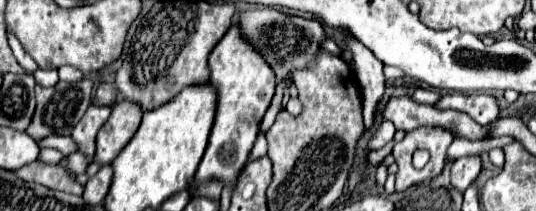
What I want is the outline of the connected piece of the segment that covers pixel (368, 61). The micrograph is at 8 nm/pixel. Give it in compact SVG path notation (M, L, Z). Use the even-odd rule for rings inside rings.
M344 35L344 47L352 53L352 59L356 63L356 77L360 87L364 89L364 125L366 129L372 125L376 103L384 95L384 73L382 73L382 61L374 57L370 49L366 49L356 37Z

